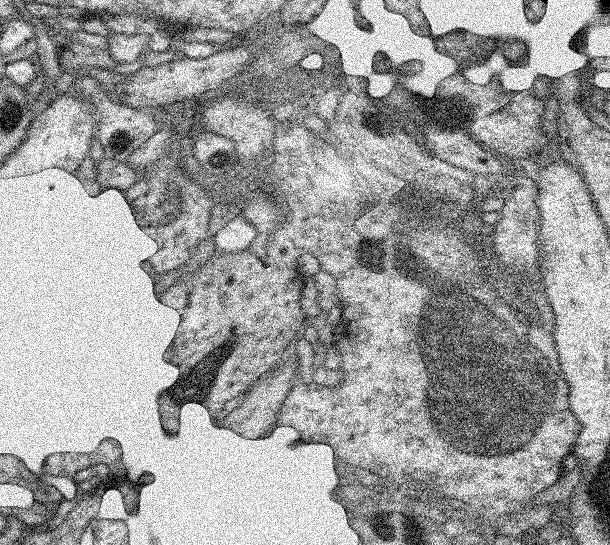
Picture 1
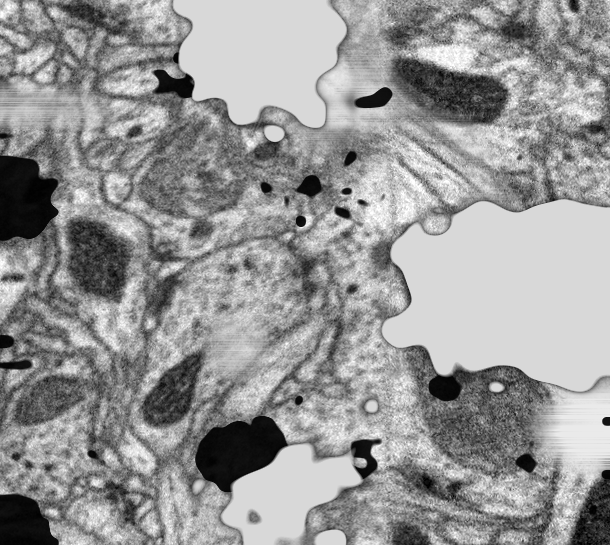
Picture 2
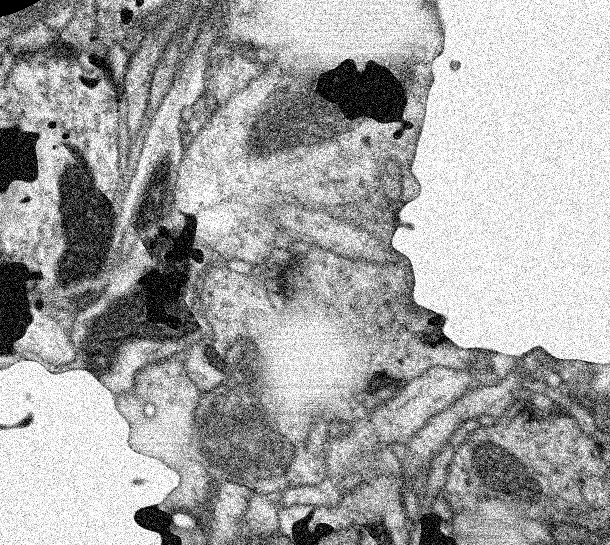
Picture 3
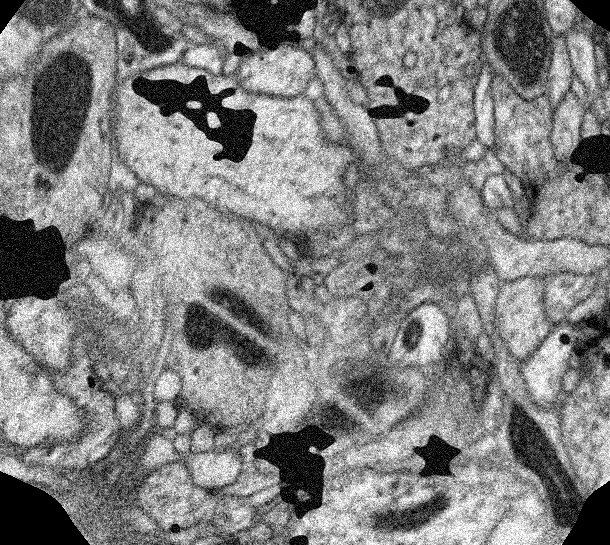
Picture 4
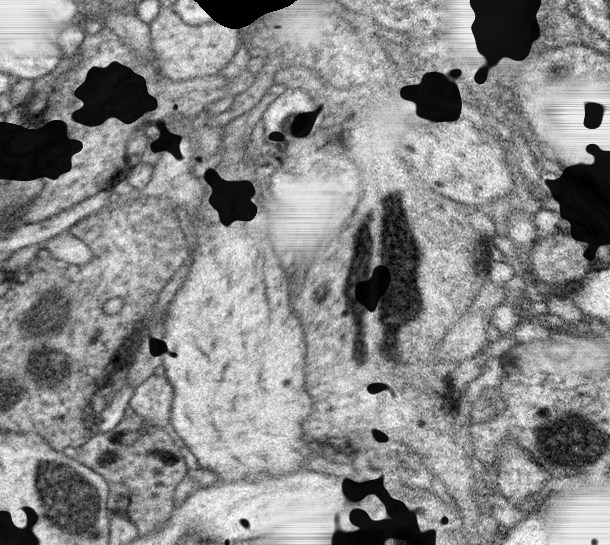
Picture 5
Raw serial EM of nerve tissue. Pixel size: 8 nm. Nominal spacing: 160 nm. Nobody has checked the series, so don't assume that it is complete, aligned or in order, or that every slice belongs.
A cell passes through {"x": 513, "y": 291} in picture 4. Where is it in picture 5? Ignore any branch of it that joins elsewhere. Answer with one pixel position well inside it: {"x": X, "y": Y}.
{"x": 182, "y": 52}

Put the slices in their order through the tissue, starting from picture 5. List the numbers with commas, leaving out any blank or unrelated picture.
5, 4, 3, 2, 1

